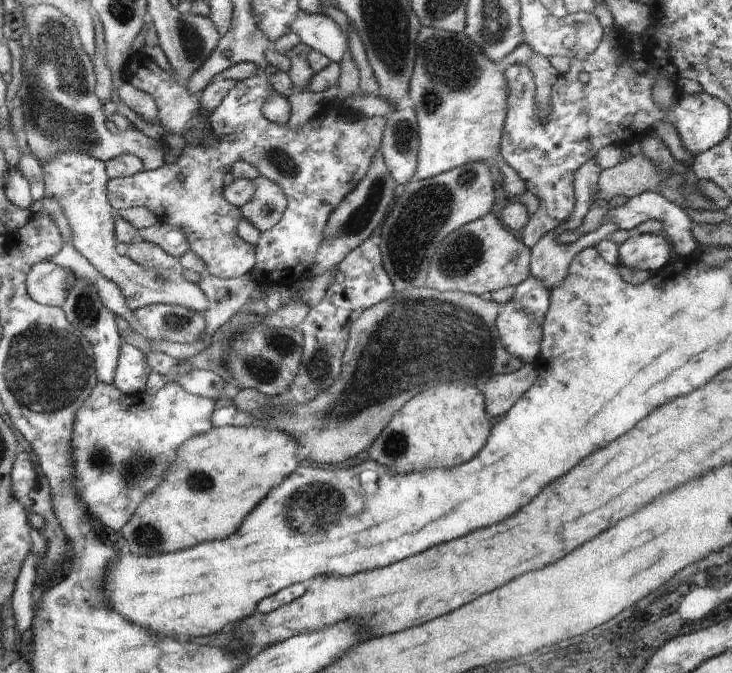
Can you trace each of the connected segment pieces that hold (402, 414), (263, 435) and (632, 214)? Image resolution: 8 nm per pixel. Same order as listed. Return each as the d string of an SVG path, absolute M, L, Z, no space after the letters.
M461 382L442 383L414 396L390 419L378 438L367 448L369 460L380 462L398 472L414 472L420 468L451 469L472 460L485 447L493 428L485 409L485 396L480 388Z
M254 419L253 424L249 427L239 427L236 425L226 425L223 427L212 426L206 432L191 436L188 440L185 440L185 443L178 449L177 459L171 464L160 484L154 489L154 492L144 497L144 500L138 505L130 520L119 531L126 538L128 546L130 546L130 552L135 555L139 554L140 556L171 553L180 549L193 547L204 541L222 540L226 536L230 536L235 531L234 528L237 529L242 524L246 515L254 510L254 507L266 496L267 492L270 492L271 488L277 487L287 476L295 472L302 456L303 452L298 450L297 442L292 435L263 426L263 422L260 419Z
M644 191L638 196L630 197L627 204L619 208L609 209L603 223L608 221L614 221L620 226L620 229L624 228L626 230L634 229L646 221L659 221L663 226L665 236L670 236L672 242L674 242L673 245L678 254L681 256L692 255L699 257L702 252L701 246L699 246L692 236L691 226L693 222L688 213L678 205L668 201L668 199L660 193Z

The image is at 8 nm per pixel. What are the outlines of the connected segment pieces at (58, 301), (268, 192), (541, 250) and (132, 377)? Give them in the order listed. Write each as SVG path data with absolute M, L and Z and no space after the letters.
M55 260L42 261L30 270L28 280L26 280L26 288L30 292L30 297L40 304L61 307L76 281L75 274L62 268Z
M260 175L253 180L256 188L254 196L239 209L241 216L249 220L261 233L272 228L283 217L283 212L287 207L287 196L284 194L282 187L276 182L268 180Z
M558 229L546 233L538 242L531 248L530 255L530 275L535 279L538 279L540 283L545 284L545 286L552 290L554 287L557 287L559 284L564 282L566 276L568 276L569 266L574 260L580 246L572 246L568 243L558 243L556 237L558 236Z
M130 343L121 346L113 383L121 393L140 394L145 391L150 368L144 353Z

